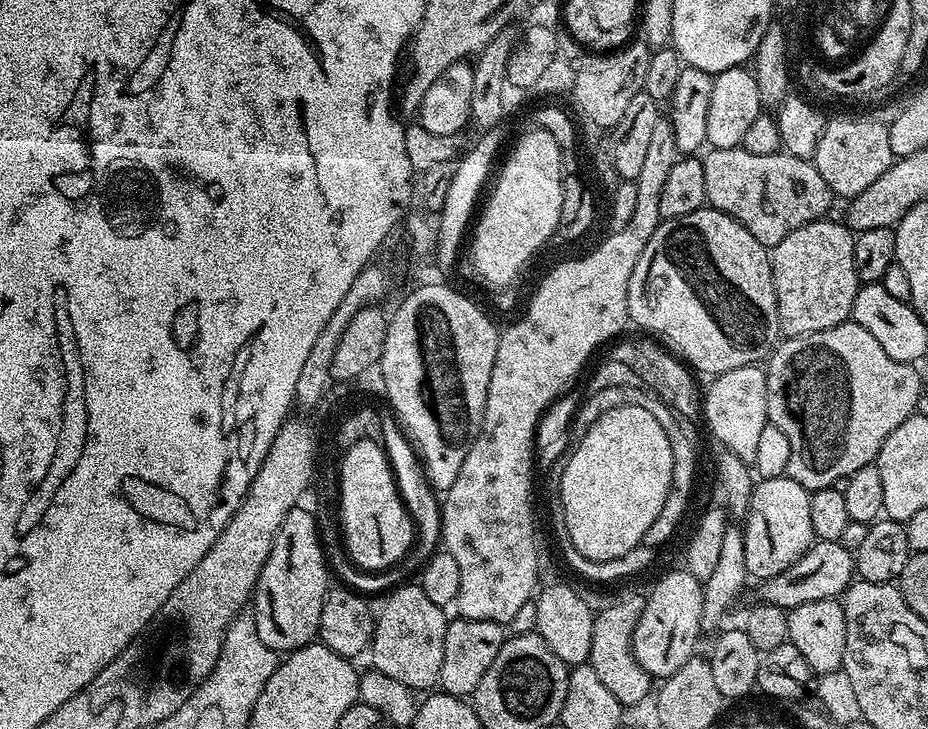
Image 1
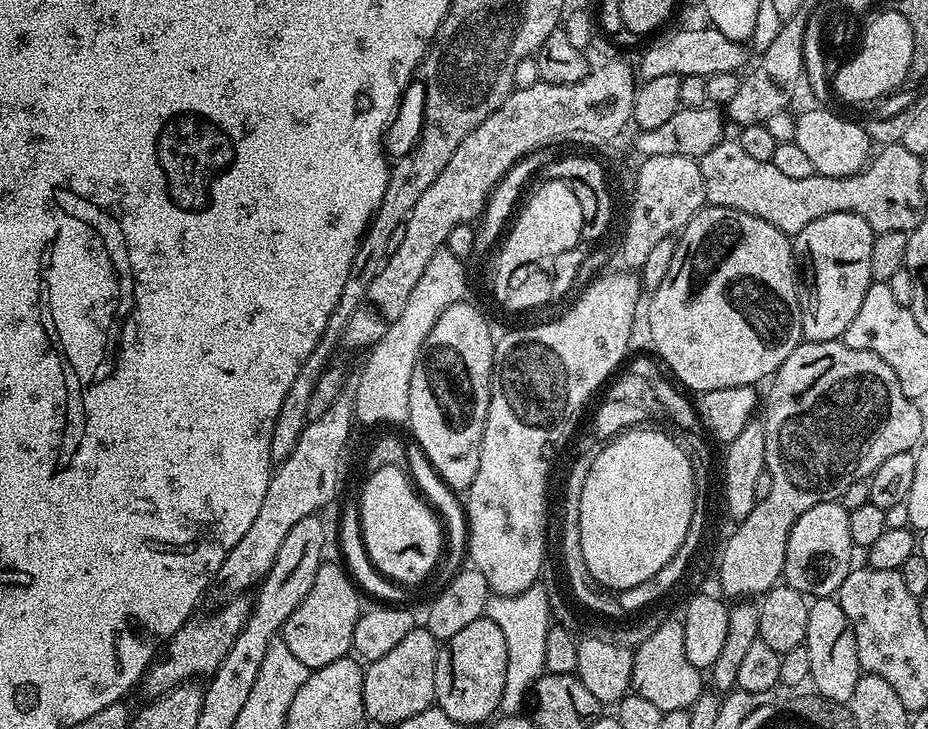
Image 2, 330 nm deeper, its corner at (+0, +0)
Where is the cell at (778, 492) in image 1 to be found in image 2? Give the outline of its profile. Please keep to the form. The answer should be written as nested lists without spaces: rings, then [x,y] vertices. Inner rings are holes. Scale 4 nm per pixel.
[[[822,502],[810,510],[790,530],[786,583],[809,598],[832,598],[854,567],[854,545],[850,538],[850,518],[839,502]]]

